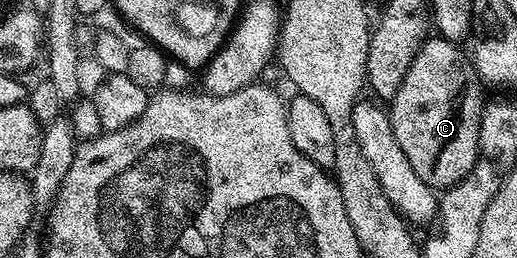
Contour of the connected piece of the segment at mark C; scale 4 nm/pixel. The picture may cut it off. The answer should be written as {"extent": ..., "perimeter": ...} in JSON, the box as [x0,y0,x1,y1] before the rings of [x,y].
{"extent":[389,38,485,190],"perimeter":[[[442,38],[427,39],[417,58],[413,58],[409,74],[405,74],[397,94],[389,100],[389,115],[397,146],[405,150],[405,158],[409,158],[413,170],[417,170],[417,178],[421,178],[421,182],[436,190],[446,190],[461,182],[461,178],[465,178],[465,174],[473,170],[475,159],[479,157],[479,119],[485,103],[485,88],[475,65],[472,64],[472,57],[461,49],[463,48],[453,41]]]}

